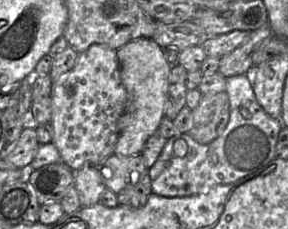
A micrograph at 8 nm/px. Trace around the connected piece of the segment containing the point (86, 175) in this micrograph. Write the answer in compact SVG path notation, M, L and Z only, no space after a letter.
M85 162L80 169L75 171L74 187L78 192L82 207L99 203L102 193L106 190L99 166L93 162Z

